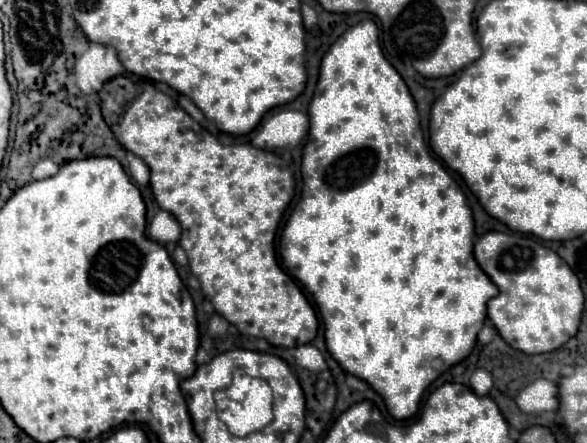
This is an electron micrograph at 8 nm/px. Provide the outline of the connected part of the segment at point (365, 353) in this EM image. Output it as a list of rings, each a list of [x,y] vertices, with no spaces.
[[[364,20],[348,28],[326,52],[320,64],[320,78],[308,108],[308,116],[310,116],[310,134],[302,152],[304,188],[302,188],[300,202],[296,204],[294,212],[290,214],[282,230],[280,254],[288,272],[314,296],[314,302],[318,304],[320,316],[326,326],[324,336],[326,336],[326,346],[330,354],[340,362],[340,366],[348,374],[354,374],[366,380],[378,394],[382,394],[388,412],[396,420],[406,420],[418,412],[424,390],[450,366],[462,362],[472,352],[472,348],[476,346],[476,336],[486,322],[486,304],[490,298],[498,294],[498,286],[484,274],[484,270],[480,270],[474,258],[474,244],[472,244],[474,216],[472,216],[472,208],[468,206],[468,198],[462,192],[462,188],[456,184],[452,174],[446,170],[446,166],[440,160],[436,160],[430,148],[426,146],[416,102],[406,82],[398,74],[398,70],[384,58],[384,52],[378,42],[378,26],[374,20]]]

